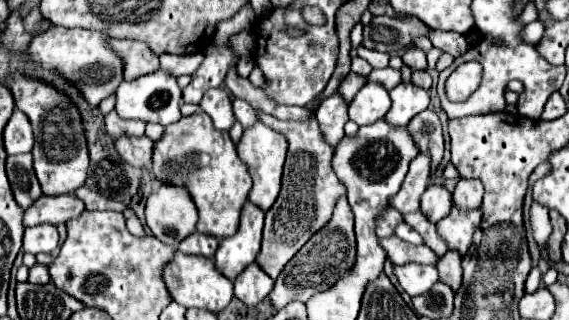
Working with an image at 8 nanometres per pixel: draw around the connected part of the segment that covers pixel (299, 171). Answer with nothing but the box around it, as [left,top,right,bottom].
[256,113,346,279]

